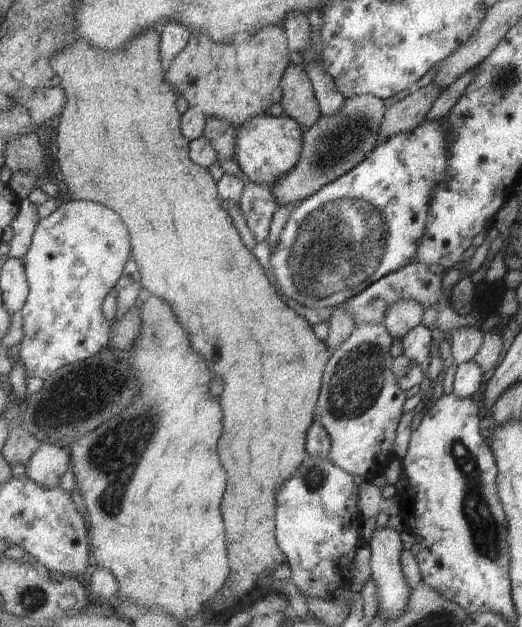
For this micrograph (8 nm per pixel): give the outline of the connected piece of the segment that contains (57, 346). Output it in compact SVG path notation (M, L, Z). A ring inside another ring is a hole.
M94 202L62 203L48 218L36 227L33 243L24 258L30 294L22 310L24 338L18 352L20 364L26 367L26 376L46 380L63 366L96 356L109 345L111 321L104 318L104 298L115 290L130 260L130 232L124 220L110 208Z

